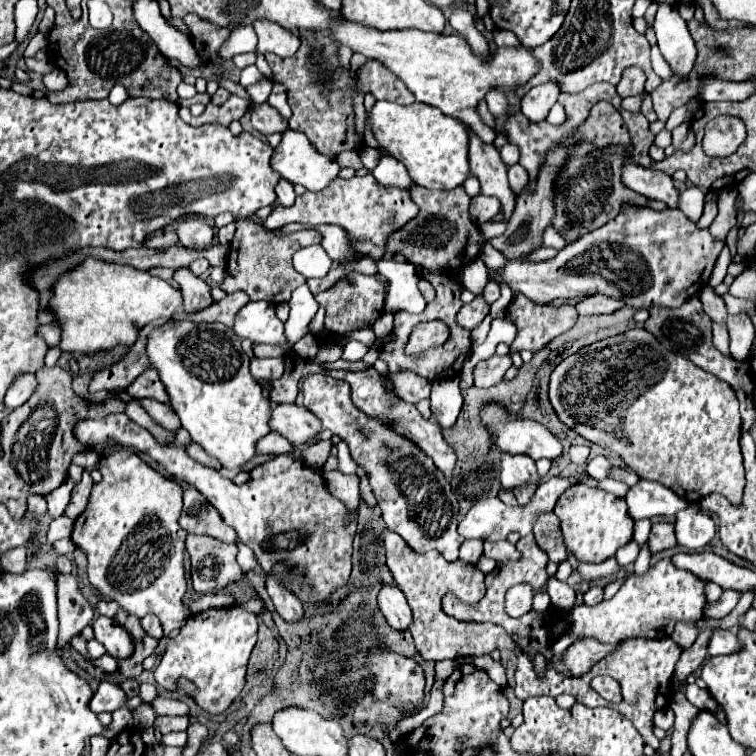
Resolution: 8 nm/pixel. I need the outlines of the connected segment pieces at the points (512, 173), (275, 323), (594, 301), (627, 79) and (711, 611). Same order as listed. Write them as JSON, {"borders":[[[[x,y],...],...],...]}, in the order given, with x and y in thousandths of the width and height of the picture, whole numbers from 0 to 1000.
{"borders":[[[[680,217],[672,222],[672,238],[675,238],[675,246],[683,257],[690,254],[690,249],[698,243],[698,230],[696,225],[688,220],[688,217]]],[[[328,399],[312,415],[307,437],[317,447],[328,447],[328,450],[341,452],[341,455],[378,458],[376,429],[368,423],[362,405],[354,399]]],[[[780,392],[775,394],[772,399],[767,399],[762,405],[765,415],[767,418],[783,418],[783,415],[807,415],[807,413],[815,413],[823,407],[823,399],[817,399],[815,394],[807,394],[807,392]]],[[[833,87],[825,93],[823,106],[815,114],[815,119],[817,119],[817,124],[823,124],[823,130],[825,127],[841,127],[841,124],[852,122],[852,108],[854,108],[852,93],[844,87]]],[[[958,780],[958,786],[952,788],[950,796],[934,799],[934,807],[931,807],[929,817],[950,817],[950,820],[952,820],[952,817],[963,815],[963,812],[971,807],[971,802],[974,802],[976,794],[979,794],[979,786],[976,786],[976,783]]]]}

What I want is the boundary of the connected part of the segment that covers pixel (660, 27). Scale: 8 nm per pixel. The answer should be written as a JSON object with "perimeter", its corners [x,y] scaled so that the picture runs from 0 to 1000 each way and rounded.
{"perimeter":[[[868,3],[868,29],[865,42],[870,50],[870,63],[881,82],[886,85],[889,95],[897,101],[907,101],[921,79],[921,61],[910,42],[907,26],[897,19],[894,8],[886,8],[881,3]]]}

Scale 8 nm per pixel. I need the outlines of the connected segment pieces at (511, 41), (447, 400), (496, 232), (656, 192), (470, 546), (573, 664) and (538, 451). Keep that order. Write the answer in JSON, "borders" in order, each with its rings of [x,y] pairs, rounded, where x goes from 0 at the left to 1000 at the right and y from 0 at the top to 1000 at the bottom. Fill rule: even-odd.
{"borders":[[[[653,40],[652,52],[659,62],[689,61],[684,48],[672,40]]],[[[606,497],[571,505],[571,548],[582,563],[593,566],[603,558],[611,540],[611,519]]],[[[643,294],[643,296],[635,296],[632,304],[638,304],[638,312],[643,317],[651,317],[653,312],[661,312],[667,304],[669,304],[669,296],[667,294]]],[[[831,217],[825,220],[825,243],[860,265],[878,267],[884,275],[897,275],[899,257],[884,230]]],[[[630,712],[627,714],[616,714],[608,722],[608,741],[630,746],[635,735],[638,735],[638,714],[630,714]]],[[[772,844],[749,860],[746,878],[757,886],[757,894],[770,894],[775,886],[780,886],[780,881],[786,881],[802,865],[810,865],[817,854],[820,852],[802,854],[788,844]]],[[[651,532],[651,534],[640,534],[635,542],[635,556],[638,561],[651,571],[651,579],[656,582],[656,587],[661,590],[664,598],[669,601],[698,601],[704,608],[714,608],[714,606],[725,606],[725,608],[738,608],[746,598],[743,587],[735,582],[735,577],[717,561],[698,556],[698,553],[680,553],[680,548],[675,548],[664,534]]]]}

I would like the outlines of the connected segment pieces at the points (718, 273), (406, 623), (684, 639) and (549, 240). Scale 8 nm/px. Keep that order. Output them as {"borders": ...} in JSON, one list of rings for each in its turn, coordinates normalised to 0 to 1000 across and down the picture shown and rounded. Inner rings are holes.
{"borders":[[[[962,324],[958,325],[952,339],[950,339],[937,376],[947,380],[954,376],[962,364],[963,352],[967,348],[967,336]]],[[[508,772],[500,786],[500,802],[521,833],[534,836],[542,831],[542,823],[545,823],[542,802],[540,802],[534,786],[526,780],[526,775]]],[[[923,820],[918,823],[897,823],[897,828],[892,831],[892,839],[886,841],[894,852],[899,852],[902,857],[910,857],[918,852],[923,841]]],[[[722,304],[720,307],[720,325],[733,325],[733,328],[738,328],[738,331],[743,331],[751,320],[749,320],[749,312],[746,310],[738,310],[738,304]]]]}

